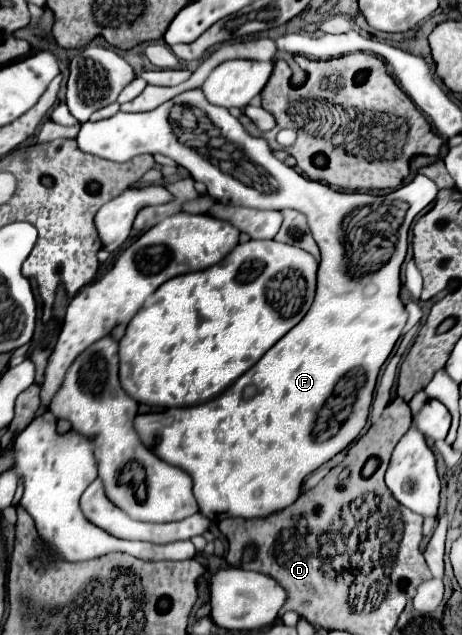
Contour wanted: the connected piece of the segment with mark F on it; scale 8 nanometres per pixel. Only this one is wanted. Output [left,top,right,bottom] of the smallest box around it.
[77,89,437,523]

